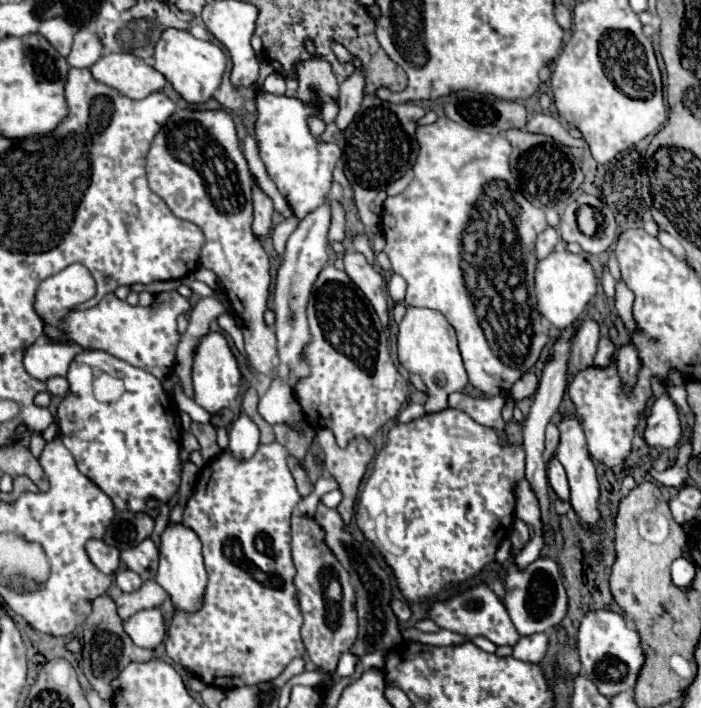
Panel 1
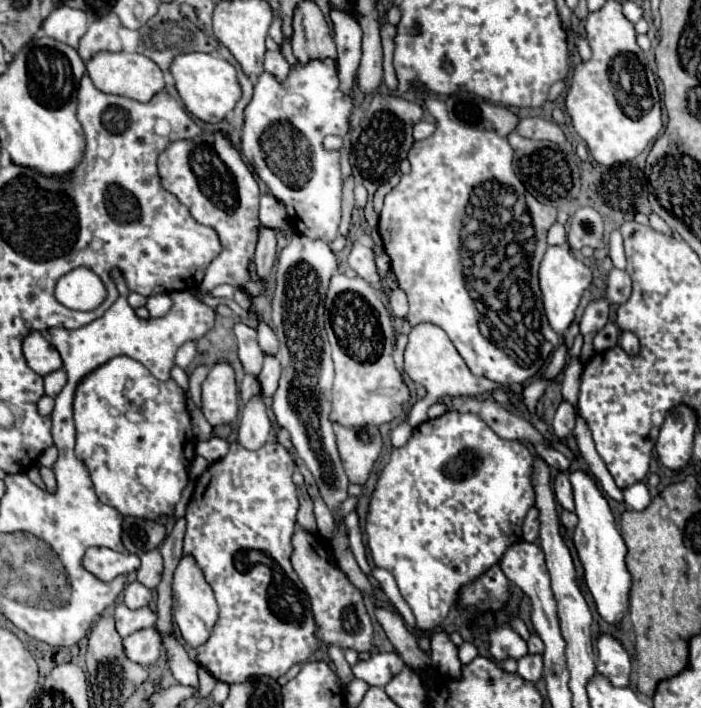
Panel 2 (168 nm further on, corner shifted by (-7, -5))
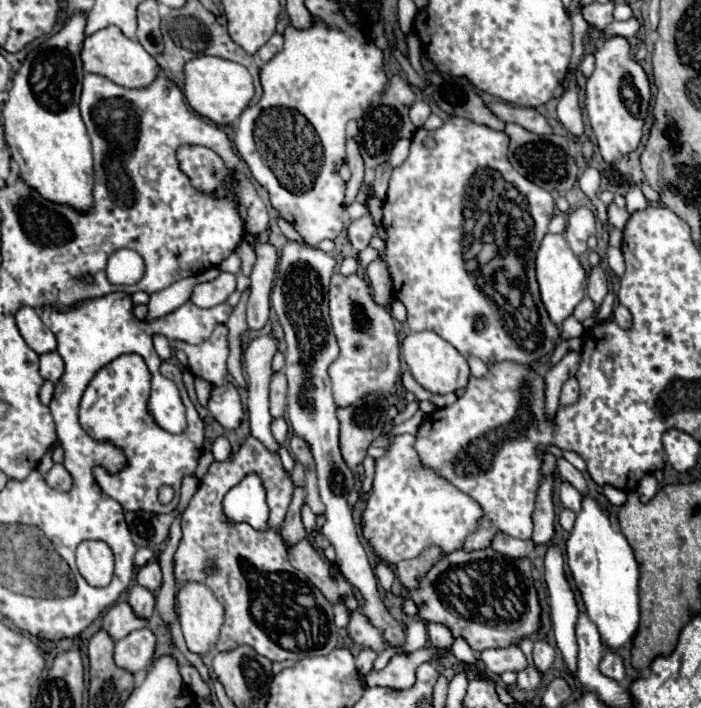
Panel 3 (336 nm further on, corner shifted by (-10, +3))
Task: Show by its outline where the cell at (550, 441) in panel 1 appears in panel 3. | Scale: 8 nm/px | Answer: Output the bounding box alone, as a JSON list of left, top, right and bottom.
[560,377,578,407]

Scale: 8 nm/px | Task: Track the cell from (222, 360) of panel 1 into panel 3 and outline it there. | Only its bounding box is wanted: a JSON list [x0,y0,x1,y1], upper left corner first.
[208,383,244,429]

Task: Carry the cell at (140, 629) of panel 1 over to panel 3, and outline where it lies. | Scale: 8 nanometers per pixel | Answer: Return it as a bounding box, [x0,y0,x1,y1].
[114,627,156,673]

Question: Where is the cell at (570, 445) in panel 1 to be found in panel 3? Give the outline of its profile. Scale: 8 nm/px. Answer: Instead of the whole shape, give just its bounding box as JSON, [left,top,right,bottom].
[566,495,638,649]

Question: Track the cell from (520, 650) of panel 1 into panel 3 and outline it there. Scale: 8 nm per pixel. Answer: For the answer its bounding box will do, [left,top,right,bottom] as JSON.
[518,667,540,691]

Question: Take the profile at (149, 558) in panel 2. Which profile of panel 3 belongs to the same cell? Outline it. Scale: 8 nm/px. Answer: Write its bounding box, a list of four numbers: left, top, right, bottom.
[136,559,162,591]

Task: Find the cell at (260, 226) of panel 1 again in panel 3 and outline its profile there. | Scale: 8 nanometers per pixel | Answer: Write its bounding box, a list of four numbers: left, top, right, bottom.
[248,243,278,329]

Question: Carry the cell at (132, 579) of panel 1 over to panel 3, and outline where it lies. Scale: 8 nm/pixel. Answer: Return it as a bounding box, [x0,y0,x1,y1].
[128,585,156,619]

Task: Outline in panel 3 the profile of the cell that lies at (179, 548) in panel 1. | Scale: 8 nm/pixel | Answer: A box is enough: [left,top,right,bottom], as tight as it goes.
[176,583,224,655]

